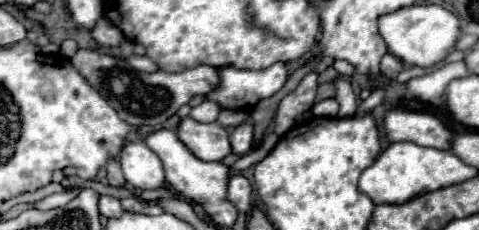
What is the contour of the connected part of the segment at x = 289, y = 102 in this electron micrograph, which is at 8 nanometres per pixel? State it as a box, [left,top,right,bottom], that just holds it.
[274,72,318,136]

